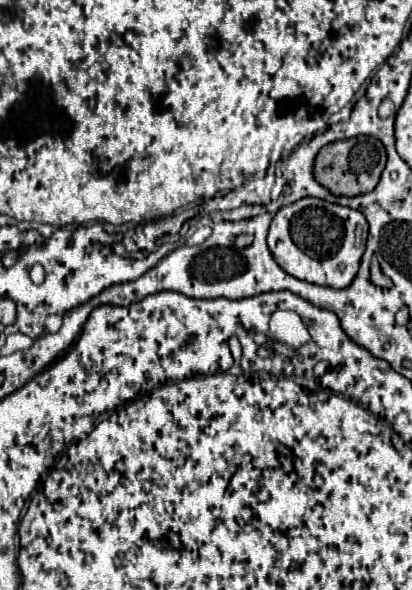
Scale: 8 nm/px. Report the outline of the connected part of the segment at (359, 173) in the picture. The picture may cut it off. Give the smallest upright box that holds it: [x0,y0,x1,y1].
[313,135,385,197]

